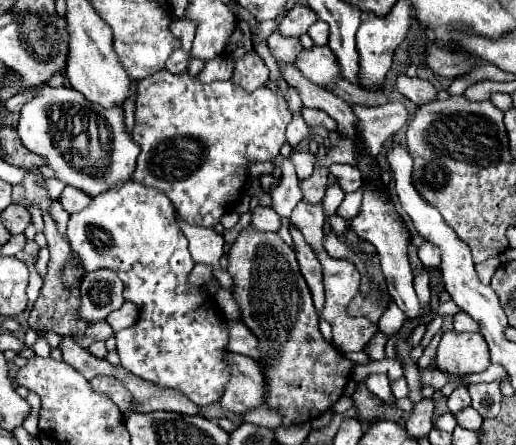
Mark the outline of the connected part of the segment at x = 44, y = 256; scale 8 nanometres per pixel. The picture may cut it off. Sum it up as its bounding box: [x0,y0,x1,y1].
[35,247,50,279]

